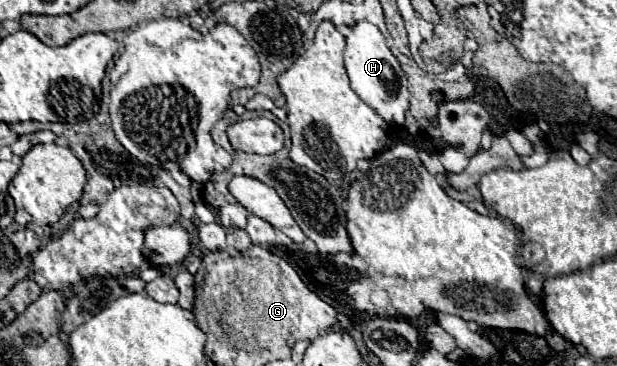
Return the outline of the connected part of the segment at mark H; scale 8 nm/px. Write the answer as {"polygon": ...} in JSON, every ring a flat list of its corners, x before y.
{"polygon":[[361,22,351,28,351,34,347,36,347,48,345,48,345,70,349,74,353,92,367,106,371,106,387,124,405,122,405,114,409,110,407,78,403,74,397,58,387,48,385,36,379,32,377,26,369,24,369,22]]}

